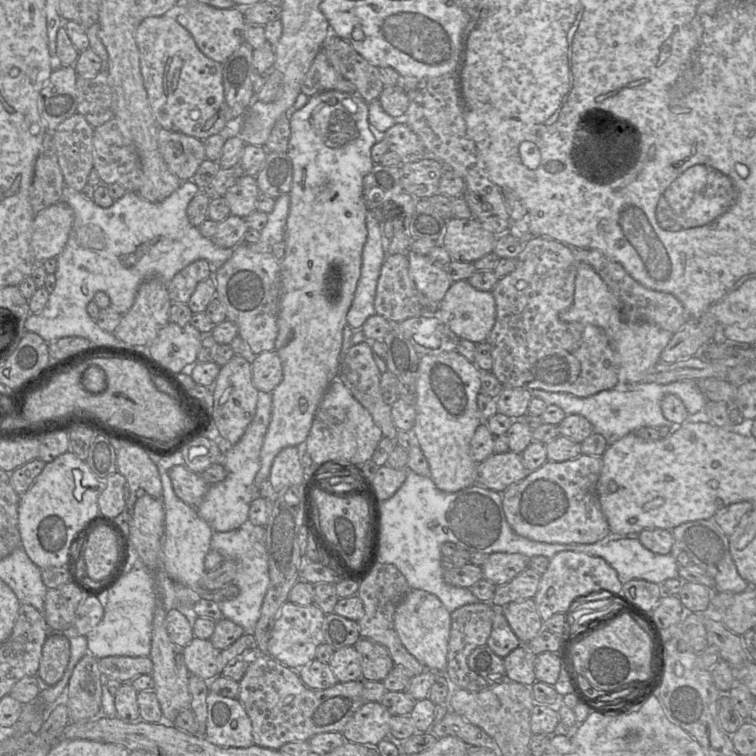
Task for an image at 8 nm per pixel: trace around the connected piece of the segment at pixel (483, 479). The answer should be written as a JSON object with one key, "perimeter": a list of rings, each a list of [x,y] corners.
{"perimeter":[[[511,451],[492,454],[477,464],[475,485],[503,493],[510,485],[525,479],[528,474],[521,454]]]}

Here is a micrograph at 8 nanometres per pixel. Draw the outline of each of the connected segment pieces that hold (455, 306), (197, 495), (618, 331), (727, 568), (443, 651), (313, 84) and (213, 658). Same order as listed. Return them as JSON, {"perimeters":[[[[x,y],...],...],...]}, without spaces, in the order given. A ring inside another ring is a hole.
{"perimeters":[[[[467,280],[457,281],[452,283],[440,302],[437,316],[460,340],[480,344],[486,341],[495,324],[495,300],[491,291],[477,290]]],[[[174,465],[168,470],[175,494],[186,504],[197,507],[206,495],[208,485],[200,473],[190,471],[184,465]]],[[[579,262],[577,267],[573,304],[560,312],[559,319],[567,323],[594,325],[604,331],[615,351],[623,386],[639,384],[641,379],[659,363],[662,351],[673,336],[672,333],[649,322],[623,320],[607,284],[585,262]]],[[[713,519],[684,523],[670,530],[674,537],[673,555],[686,553],[691,562],[705,570],[714,581],[716,592],[740,593],[749,589],[750,584],[738,573],[730,553],[727,536]]],[[[410,589],[395,611],[394,626],[403,646],[420,664],[438,674],[445,673],[451,613],[435,595]]],[[[321,49],[304,78],[301,92],[312,97],[330,90],[356,93],[354,84],[345,79],[331,66],[324,51]]],[[[196,637],[182,649],[183,659],[190,675],[196,675],[208,682],[218,676],[217,660],[220,652],[210,640]]]]}

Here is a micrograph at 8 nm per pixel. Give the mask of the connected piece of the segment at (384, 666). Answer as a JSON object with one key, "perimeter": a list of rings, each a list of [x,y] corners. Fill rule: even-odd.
{"perimeter":[[[361,637],[353,646],[361,656],[365,681],[383,681],[395,666],[388,650],[375,641]]]}

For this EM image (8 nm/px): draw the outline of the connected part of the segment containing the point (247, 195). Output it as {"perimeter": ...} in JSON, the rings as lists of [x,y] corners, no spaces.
{"perimeter":[[[243,175],[226,191],[223,197],[230,208],[230,215],[245,218],[256,210],[259,194],[256,177]]]}

